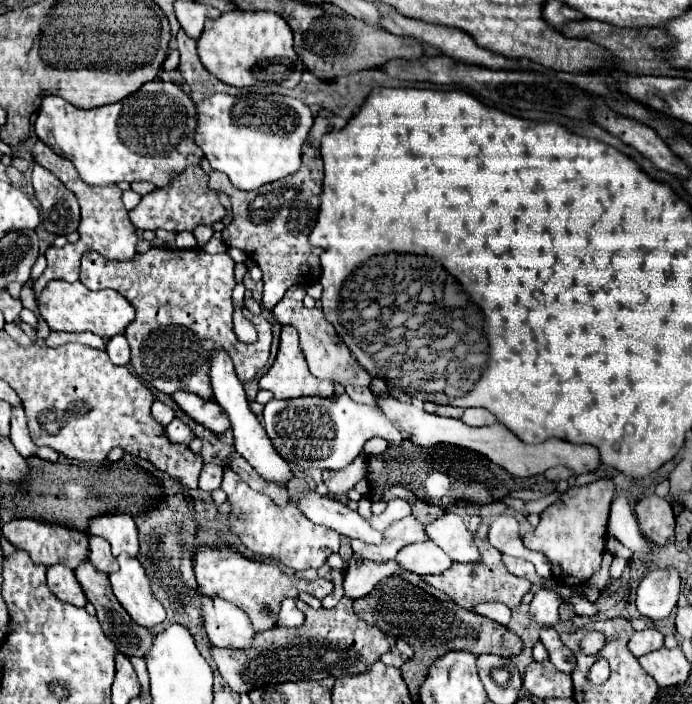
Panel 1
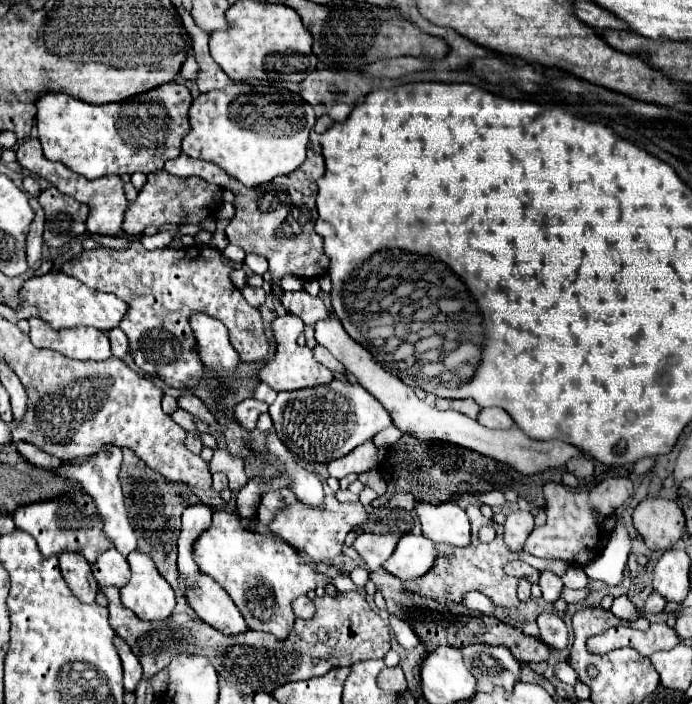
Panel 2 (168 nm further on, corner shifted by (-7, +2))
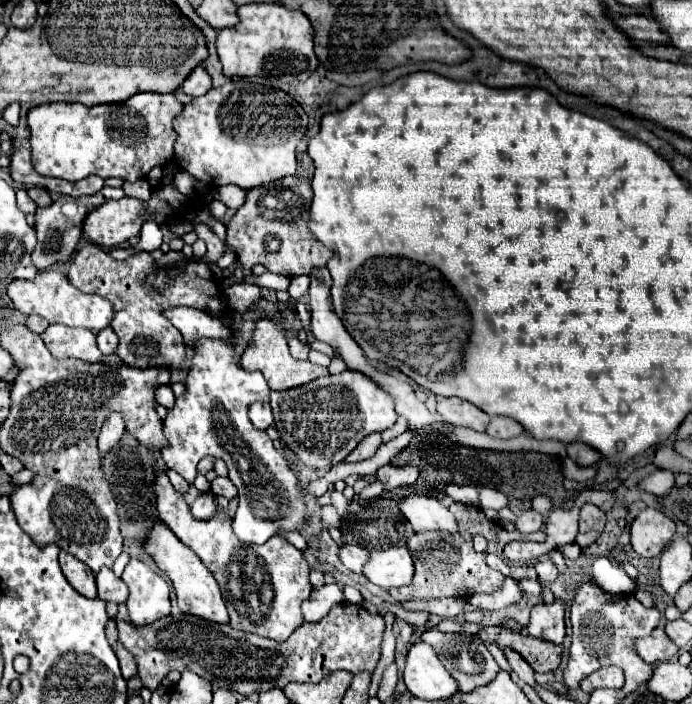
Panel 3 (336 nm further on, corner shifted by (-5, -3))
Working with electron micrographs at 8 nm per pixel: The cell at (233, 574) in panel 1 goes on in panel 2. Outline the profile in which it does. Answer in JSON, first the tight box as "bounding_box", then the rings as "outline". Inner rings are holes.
{"bounding_box":[193,509,331,639],"outline":[[[215,509],[211,527],[195,539],[193,559],[203,573],[217,579],[229,593],[249,629],[271,633],[277,639],[285,639],[294,625],[293,601],[299,595],[313,593],[317,587],[331,583],[327,575],[315,571],[313,563],[305,561],[289,543],[283,543],[273,535],[243,529],[239,517],[223,509]]]}

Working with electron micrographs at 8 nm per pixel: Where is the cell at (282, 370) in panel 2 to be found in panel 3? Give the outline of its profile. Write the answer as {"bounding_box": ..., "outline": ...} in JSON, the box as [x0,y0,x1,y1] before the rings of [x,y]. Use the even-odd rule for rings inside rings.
{"bounding_box":[241,318,329,390],"outline":[[[263,318],[263,320],[257,322],[255,334],[253,334],[253,342],[249,344],[249,348],[241,356],[241,368],[247,370],[247,372],[259,370],[265,376],[265,380],[267,380],[271,390],[289,390],[289,388],[303,386],[309,380],[317,380],[321,376],[329,374],[329,370],[325,366],[317,366],[317,364],[311,364],[309,360],[293,358],[289,354],[289,344],[287,344],[283,328],[273,324],[269,318]]]}

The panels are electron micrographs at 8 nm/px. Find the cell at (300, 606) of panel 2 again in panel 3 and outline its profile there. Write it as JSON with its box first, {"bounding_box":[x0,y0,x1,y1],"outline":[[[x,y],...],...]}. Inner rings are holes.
{"bounding_box":[301,584,343,622],"outline":[[[327,584],[313,590],[311,596],[301,604],[305,622],[319,622],[327,614],[327,610],[339,602],[343,602],[343,592],[337,584]]]}

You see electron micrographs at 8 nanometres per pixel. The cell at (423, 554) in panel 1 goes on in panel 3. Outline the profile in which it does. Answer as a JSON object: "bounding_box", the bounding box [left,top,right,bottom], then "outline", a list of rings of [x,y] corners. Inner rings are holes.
{"bounding_box":[363,546,415,588],"outline":[[[395,546],[387,550],[373,550],[369,562],[363,568],[363,574],[377,586],[401,588],[409,586],[415,574],[413,558],[407,546]]]}

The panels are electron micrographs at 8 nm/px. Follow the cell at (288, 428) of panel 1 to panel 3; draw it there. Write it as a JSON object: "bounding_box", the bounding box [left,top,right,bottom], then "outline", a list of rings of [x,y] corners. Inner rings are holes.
{"bounding_box":[271,370,397,468],"outline":[[[353,370],[317,378],[291,390],[271,392],[271,408],[281,442],[295,452],[303,466],[309,468],[329,468],[343,462],[365,436],[383,432],[397,420],[393,398],[387,392],[381,392],[373,380]]]}

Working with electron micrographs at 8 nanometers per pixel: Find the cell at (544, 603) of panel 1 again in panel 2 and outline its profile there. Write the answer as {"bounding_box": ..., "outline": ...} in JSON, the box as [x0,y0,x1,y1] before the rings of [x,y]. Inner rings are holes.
{"bounding_box":[539,571,563,603],"outline":[[[541,571],[541,579],[539,579],[541,591],[543,591],[543,599],[553,603],[555,599],[559,599],[559,593],[563,589],[563,581],[559,575],[555,575],[553,571]]]}

